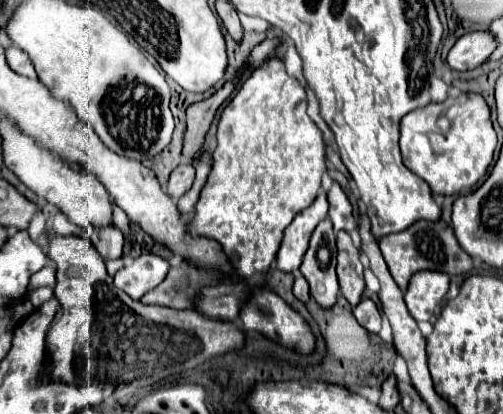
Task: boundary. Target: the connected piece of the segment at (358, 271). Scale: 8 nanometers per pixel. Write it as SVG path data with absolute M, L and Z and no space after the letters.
M338 232L336 242L338 242L340 292L352 306L358 306L364 294L364 274L362 274L360 250L352 244L352 238L348 232Z

